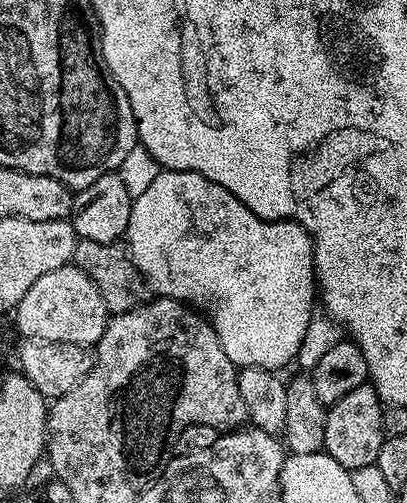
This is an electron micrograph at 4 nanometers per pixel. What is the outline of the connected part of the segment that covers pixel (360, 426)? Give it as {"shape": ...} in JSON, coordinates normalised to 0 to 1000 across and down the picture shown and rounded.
{"shape":[[[912,761],[872,769],[872,777],[843,785],[833,801],[806,807],[799,817],[803,853],[794,857],[796,899],[823,913],[823,920],[860,936],[882,928],[921,924],[931,913],[931,889],[941,889],[948,857],[941,849],[941,799]]]}

